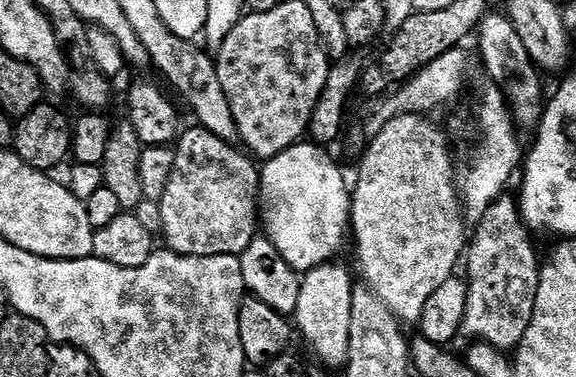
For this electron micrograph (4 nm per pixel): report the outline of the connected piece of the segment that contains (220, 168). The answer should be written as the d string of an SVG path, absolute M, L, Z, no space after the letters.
M200 127L192 128L186 128L176 142L175 167L171 171L171 179L167 179L167 191L163 191L163 199L159 203L161 229L169 244L166 246L184 257L240 257L259 233L261 169L248 152L240 148L237 150L234 142L219 139L219 135Z

